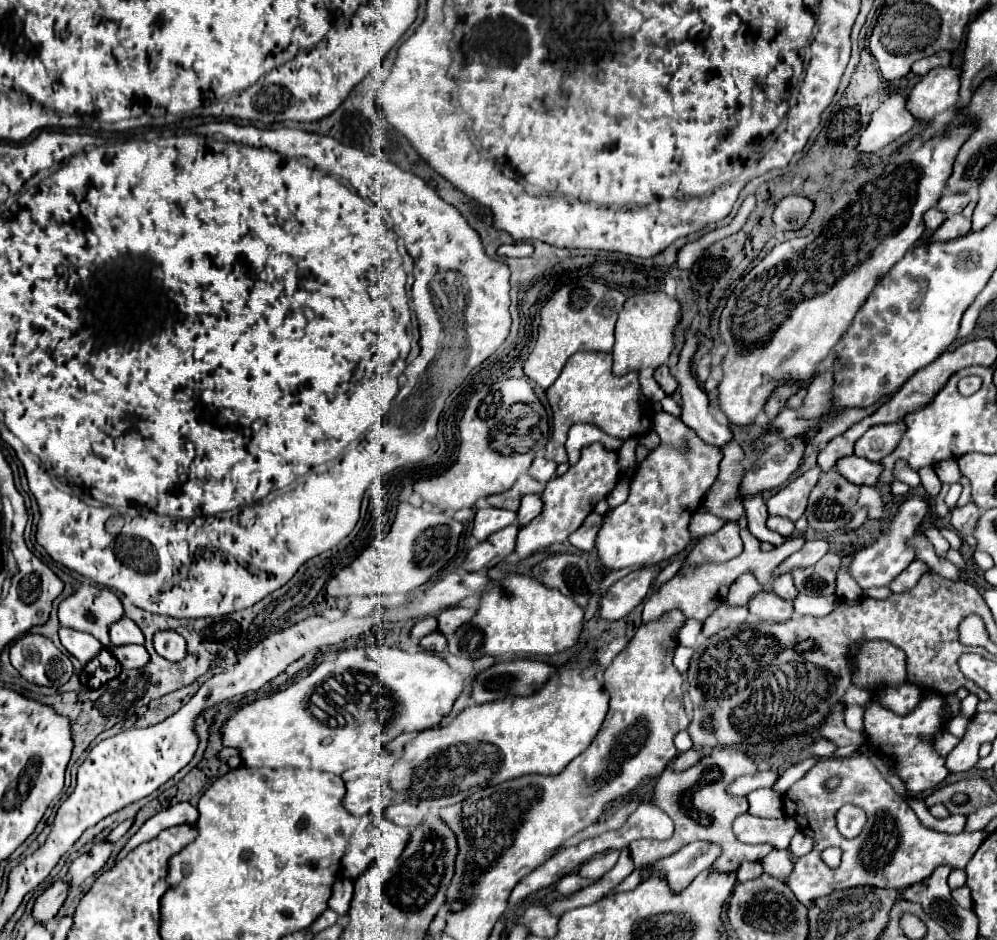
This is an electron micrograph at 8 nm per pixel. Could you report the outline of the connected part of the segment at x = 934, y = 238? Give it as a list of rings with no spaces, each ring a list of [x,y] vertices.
[[[954,214],[954,216],[948,216],[936,232],[932,232],[928,242],[950,242],[968,232],[970,232],[970,220],[966,220],[962,214]]]

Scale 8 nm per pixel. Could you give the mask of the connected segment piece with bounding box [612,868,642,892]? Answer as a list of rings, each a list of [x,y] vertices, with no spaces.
[[[634,868],[634,872],[618,886],[618,888],[614,888],[612,892],[626,892],[626,890],[632,890],[632,888],[636,888],[638,884],[640,884],[640,880],[642,880],[642,872],[640,872],[640,868]]]

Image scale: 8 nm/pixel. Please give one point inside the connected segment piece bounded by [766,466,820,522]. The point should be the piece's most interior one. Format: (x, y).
(790, 502)

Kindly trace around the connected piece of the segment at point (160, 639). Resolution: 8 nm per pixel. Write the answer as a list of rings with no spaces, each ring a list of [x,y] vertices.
[[[162,630],[154,634],[154,648],[160,656],[170,662],[180,662],[186,656],[186,640],[172,630]]]

